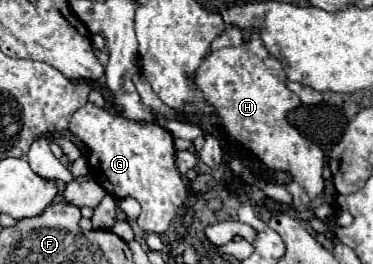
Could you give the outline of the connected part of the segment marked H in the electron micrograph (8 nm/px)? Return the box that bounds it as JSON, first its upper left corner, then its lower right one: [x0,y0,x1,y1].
[195,31,325,199]

